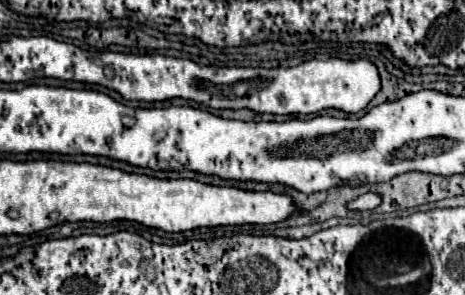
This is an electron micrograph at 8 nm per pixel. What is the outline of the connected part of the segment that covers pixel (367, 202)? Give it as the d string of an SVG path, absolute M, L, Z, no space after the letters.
M366 193L366 195L360 195L358 199L350 201L348 207L354 209L354 211L368 211L368 209L374 209L380 205L380 197L376 193Z

